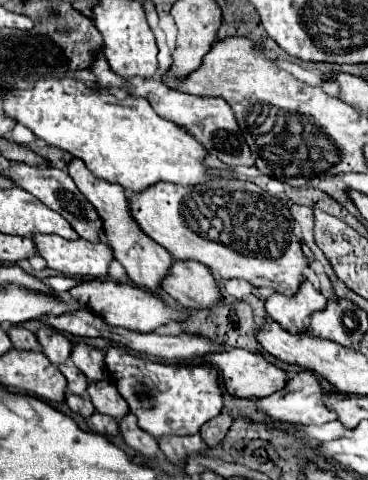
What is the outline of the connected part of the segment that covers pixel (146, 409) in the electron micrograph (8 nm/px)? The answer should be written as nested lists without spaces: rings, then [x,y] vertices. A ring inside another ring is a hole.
[[[111,347],[105,355],[109,377],[127,401],[143,431],[161,439],[165,435],[195,435],[201,425],[217,417],[223,407],[217,369],[211,365],[163,365],[131,355],[121,347]]]

